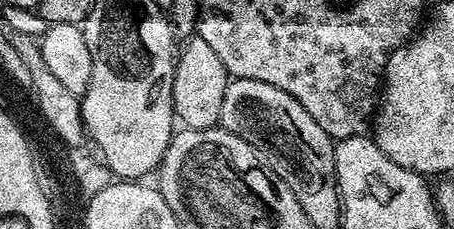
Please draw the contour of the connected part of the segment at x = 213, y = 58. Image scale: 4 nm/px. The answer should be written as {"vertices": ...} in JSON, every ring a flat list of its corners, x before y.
{"vertices":[[199,37,184,39,173,68,173,112,176,121,187,130,206,130,218,125,223,112,223,100,231,75,223,68,223,60]]}

